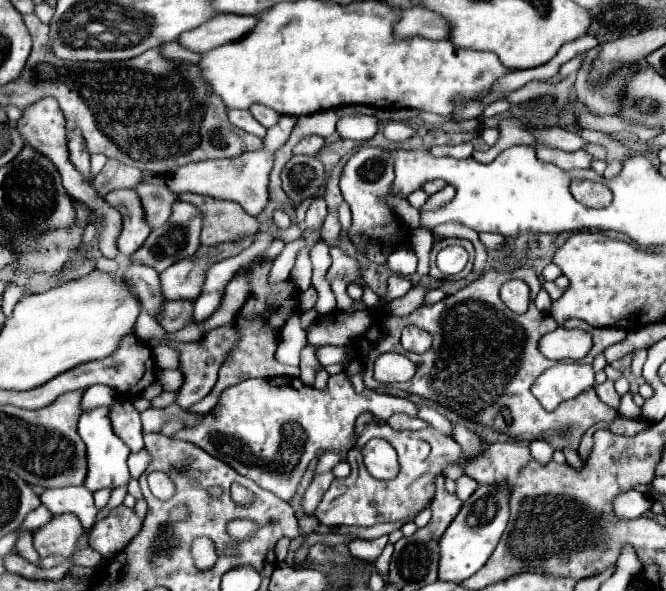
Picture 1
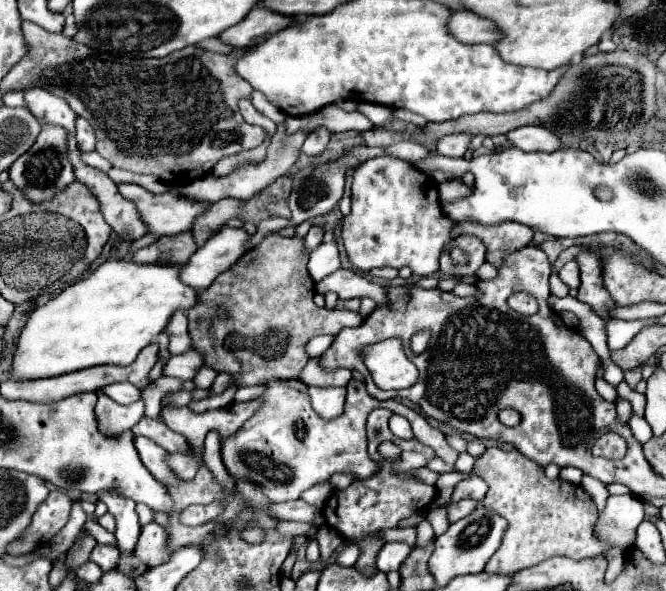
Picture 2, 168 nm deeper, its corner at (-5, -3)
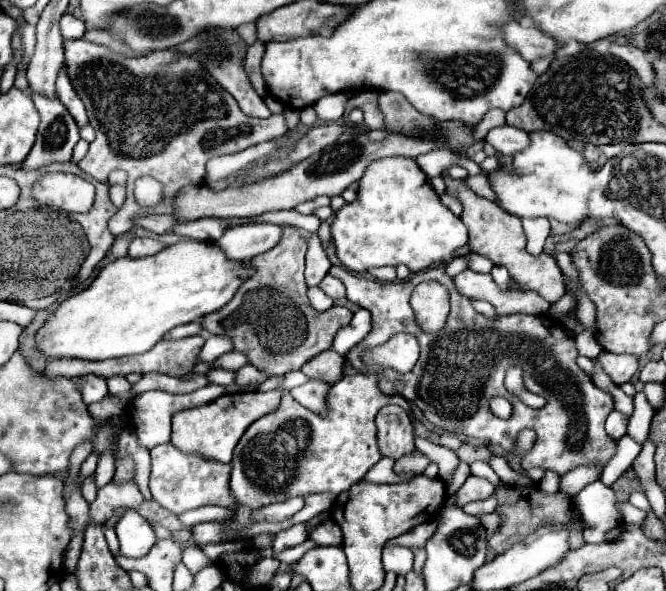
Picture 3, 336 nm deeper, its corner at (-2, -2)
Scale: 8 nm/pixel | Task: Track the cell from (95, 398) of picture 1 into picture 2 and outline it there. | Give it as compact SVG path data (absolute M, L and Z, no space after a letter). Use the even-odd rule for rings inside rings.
M129 382L109 384L109 386L103 388L103 394L107 394L117 404L133 404L133 402L137 402L141 398L141 392L133 384L129 384Z

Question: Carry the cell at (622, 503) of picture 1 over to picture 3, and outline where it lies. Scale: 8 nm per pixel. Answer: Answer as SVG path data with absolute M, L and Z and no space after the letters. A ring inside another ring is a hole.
M602 481L586 485L572 499L582 519L592 525L590 529L586 529L586 543L610 541L610 537L614 537L614 533L618 533L618 529L622 527L622 515L616 507L616 495Z

